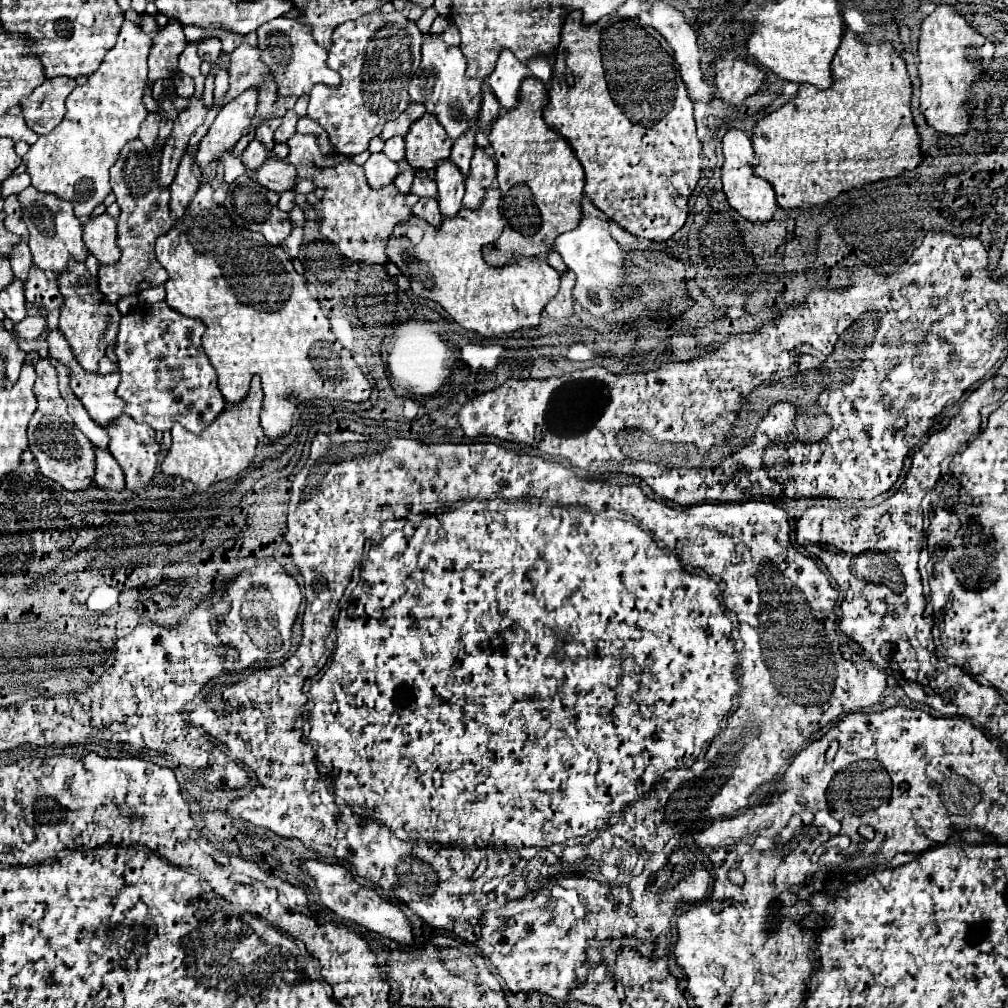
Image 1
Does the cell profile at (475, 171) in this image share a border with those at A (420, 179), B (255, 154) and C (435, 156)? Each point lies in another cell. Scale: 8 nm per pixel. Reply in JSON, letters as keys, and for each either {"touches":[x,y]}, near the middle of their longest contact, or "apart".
{"A":"apart","B":"apart","C":"apart"}

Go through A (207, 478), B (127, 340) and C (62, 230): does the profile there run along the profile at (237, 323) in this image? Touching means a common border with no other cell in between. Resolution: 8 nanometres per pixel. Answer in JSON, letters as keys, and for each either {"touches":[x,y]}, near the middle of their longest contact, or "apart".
{"A":{"touches":[246,396]},"B":{"touches":[201,345]},"C":"apart"}

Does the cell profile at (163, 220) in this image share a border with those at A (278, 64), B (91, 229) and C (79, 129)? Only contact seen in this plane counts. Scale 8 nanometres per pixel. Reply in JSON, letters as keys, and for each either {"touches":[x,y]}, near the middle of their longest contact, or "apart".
{"A":"apart","B":{"touches":[116,245]},"C":{"touches":[115,161]}}

